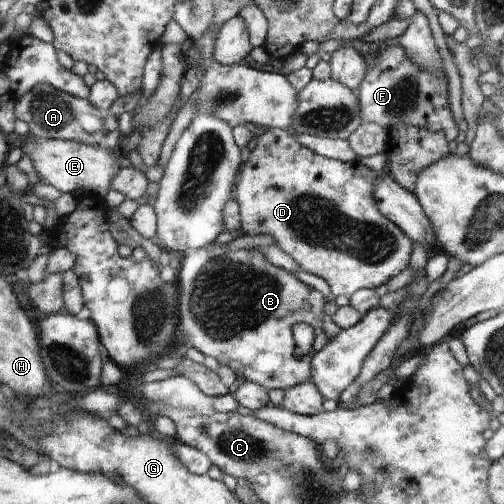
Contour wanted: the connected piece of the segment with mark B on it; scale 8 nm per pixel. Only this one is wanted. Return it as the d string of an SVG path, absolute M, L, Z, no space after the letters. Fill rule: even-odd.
M216 244L210 247L203 247L202 249L193 250L190 249L188 252L183 254L184 259L182 260L182 266L180 266L177 272L177 281L180 286L180 331L183 336L188 338L192 342L193 348L200 351L205 357L214 358L219 365L229 366L236 374L242 374L246 381L250 383L254 382L259 386L262 386L266 391L271 389L282 389L286 391L287 389L292 389L294 386L300 385L301 383L311 381L314 376L314 372L311 368L311 363L314 358L322 352L334 339L330 339L327 333L324 331L324 306L326 306L326 300L320 292L316 292L314 288L310 288L300 282L296 278L295 274L291 274L290 271L281 270L279 267L273 266L266 256L258 248L250 250L232 250L227 244L216 246ZM304 322L305 324L310 324L314 328L314 333L316 340L314 340L314 346L312 346L312 351L306 354L299 354L296 356L296 344L294 344L293 327L296 324Z

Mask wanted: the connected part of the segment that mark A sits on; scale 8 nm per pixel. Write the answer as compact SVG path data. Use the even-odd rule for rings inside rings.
M37 83L22 97L15 100L14 113L18 119L28 123L30 135L44 140L61 139L96 145L104 136L104 120L96 107L87 99L78 99L45 83Z

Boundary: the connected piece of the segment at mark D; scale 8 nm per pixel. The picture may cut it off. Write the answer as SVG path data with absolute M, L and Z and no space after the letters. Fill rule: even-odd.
M270 129L263 134L255 135L256 148L252 152L247 152L246 160L243 165L243 172L240 174L240 181L236 186L234 196L239 207L241 217L241 228L243 234L257 235L269 234L274 238L276 246L286 252L299 266L302 271L312 273L323 278L330 285L331 294L339 296L346 294L350 296L361 289L376 289L383 284L391 281L398 274L403 273L411 263L411 255L414 253L414 244L403 234L395 223L392 223L378 208L378 203L374 198L375 183L372 178L368 178L369 168L362 166L358 160L353 162L341 162L335 159L325 158L323 155L315 154L314 151L304 147L291 131L281 129Z

